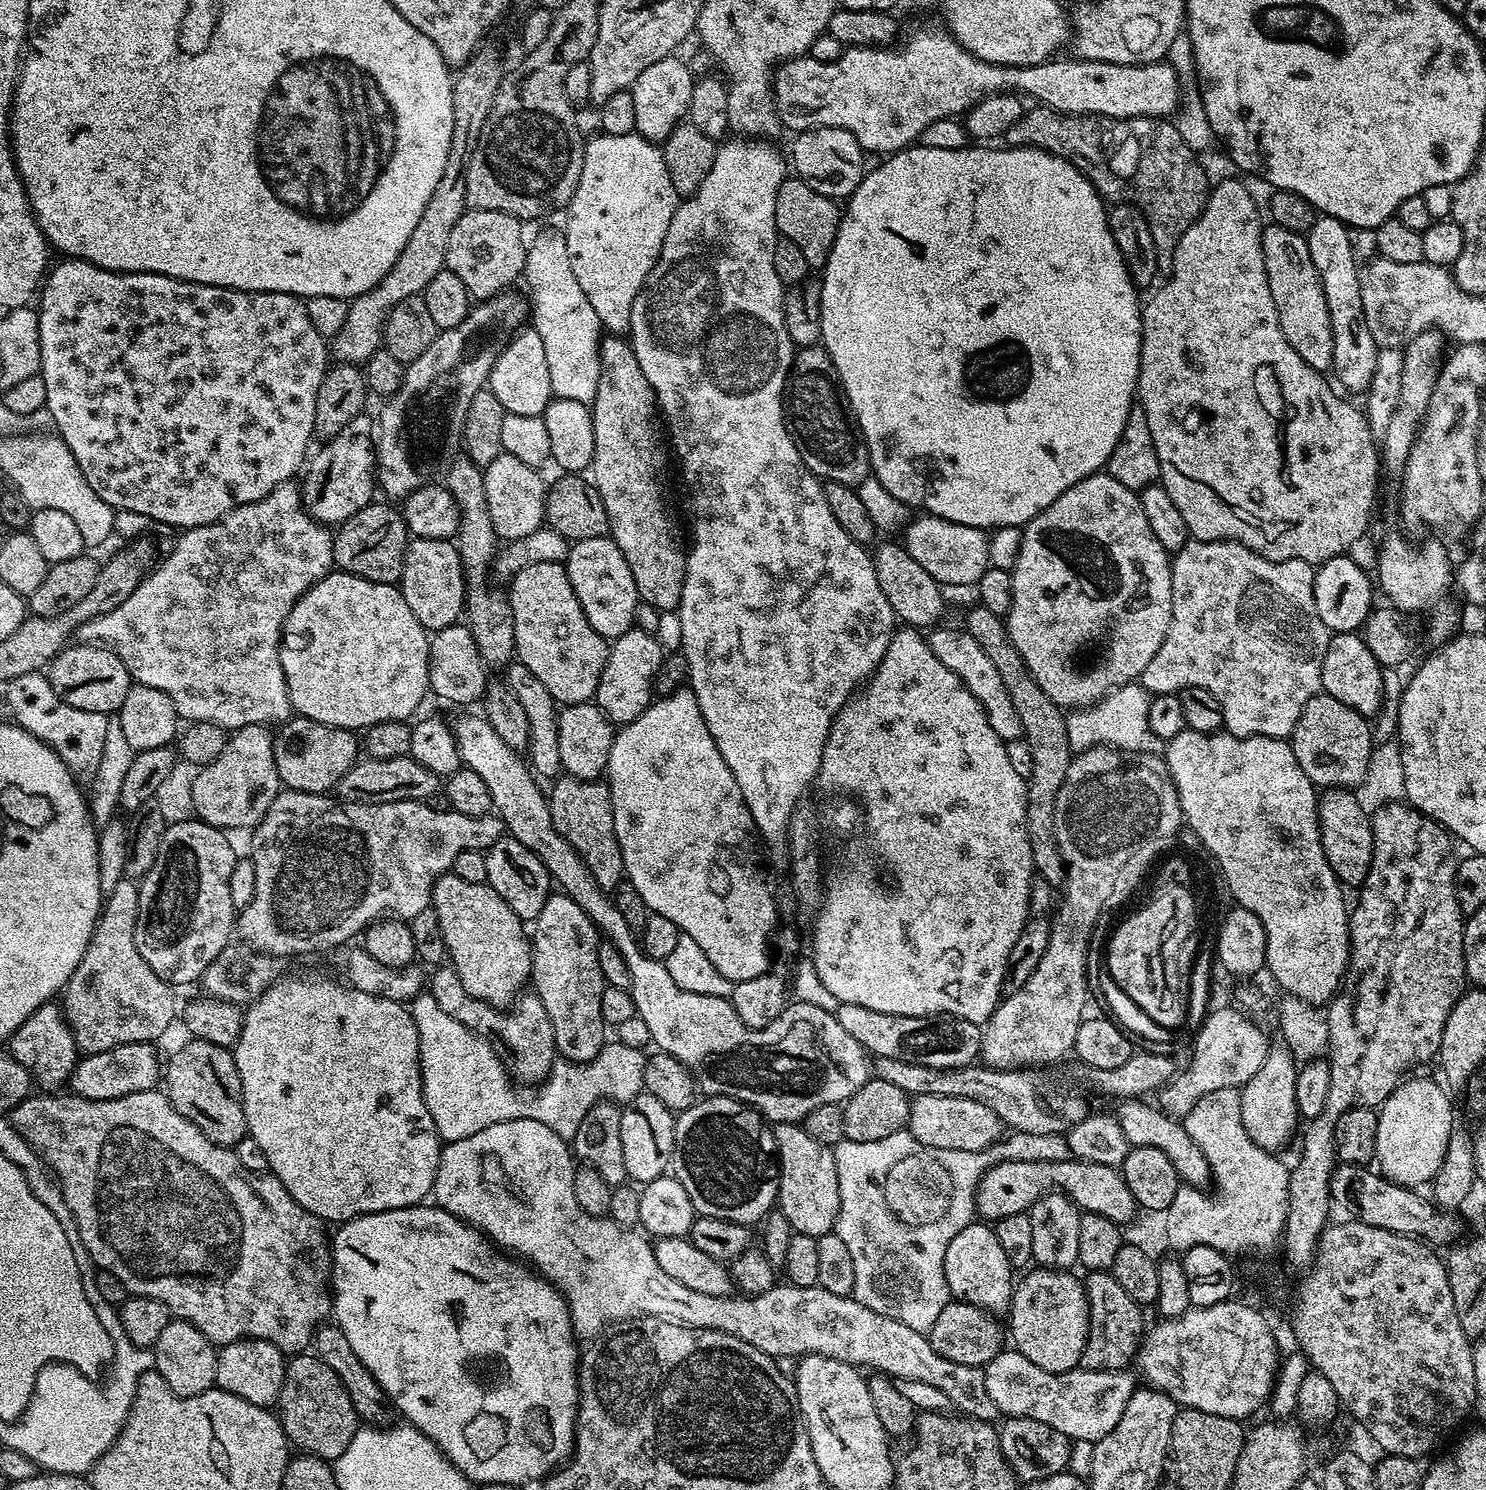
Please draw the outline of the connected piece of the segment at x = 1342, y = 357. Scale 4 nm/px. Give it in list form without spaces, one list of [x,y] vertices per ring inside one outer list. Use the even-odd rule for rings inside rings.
[[[1320,214],[1306,235],[1310,258],[1314,258],[1314,270],[1318,270],[1318,278],[1322,282],[1322,290],[1326,294],[1326,304],[1330,310],[1334,334],[1332,368],[1337,378],[1350,391],[1363,393],[1374,377],[1378,349],[1374,338],[1370,338],[1370,326],[1366,326],[1366,314],[1362,310],[1360,268],[1356,264],[1356,248],[1352,245],[1353,233],[1338,218]]]

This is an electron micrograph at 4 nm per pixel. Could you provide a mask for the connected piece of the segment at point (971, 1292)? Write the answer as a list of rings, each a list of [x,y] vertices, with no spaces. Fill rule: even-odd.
[[[973,1222],[967,1224],[958,1234],[954,1234],[954,1242],[946,1246],[944,1269],[948,1290],[953,1297],[989,1314],[1009,1311],[1014,1287],[1014,1270],[998,1242],[995,1227],[984,1222]]]

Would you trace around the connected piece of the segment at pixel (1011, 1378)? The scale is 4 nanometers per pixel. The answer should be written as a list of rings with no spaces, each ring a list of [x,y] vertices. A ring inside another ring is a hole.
[[[1001,1350],[984,1368],[986,1390],[1005,1417],[1036,1419],[1073,1442],[1101,1440],[1122,1418],[1134,1391],[1131,1371],[1089,1372],[1077,1366],[1070,1372],[1047,1372],[1015,1350]]]

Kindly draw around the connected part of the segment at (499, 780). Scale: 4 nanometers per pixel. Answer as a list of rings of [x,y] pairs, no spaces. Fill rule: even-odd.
[[[483,715],[460,716],[456,721],[451,721],[450,727],[460,751],[461,765],[474,770],[474,774],[478,774],[482,782],[486,782],[492,807],[498,813],[507,835],[529,848],[546,866],[549,877],[555,883],[556,880],[560,883],[559,891],[578,902],[578,906],[589,916],[597,929],[603,935],[604,932],[608,935],[605,936],[607,943],[616,947],[618,954],[622,954],[626,962],[636,1015],[642,1018],[642,1022],[646,1022],[652,1044],[659,1051],[678,1058],[678,1062],[682,1062],[682,1066],[686,1066],[691,1072],[697,1089],[705,1097],[733,1096],[743,1104],[755,1108],[765,1121],[773,1125],[795,1124],[803,1122],[818,1106],[843,1105],[844,1101],[852,1097],[870,1079],[869,1053],[865,1052],[861,1044],[854,1042],[854,1038],[850,1038],[846,1030],[842,1030],[835,1012],[822,1010],[822,1006],[792,1002],[765,1028],[751,1028],[742,1022],[742,1018],[738,1018],[728,996],[711,996],[682,990],[678,982],[670,978],[670,970],[665,961],[655,960],[644,953],[637,933],[633,932],[630,926],[626,926],[626,918],[622,918],[615,899],[598,886],[574,846],[570,846],[570,842],[566,842],[562,834],[558,834],[548,809],[548,796],[540,793],[540,788],[536,785],[537,777],[530,771],[525,757],[517,749],[506,746],[502,738],[498,738],[494,726],[490,726],[490,722]]]

